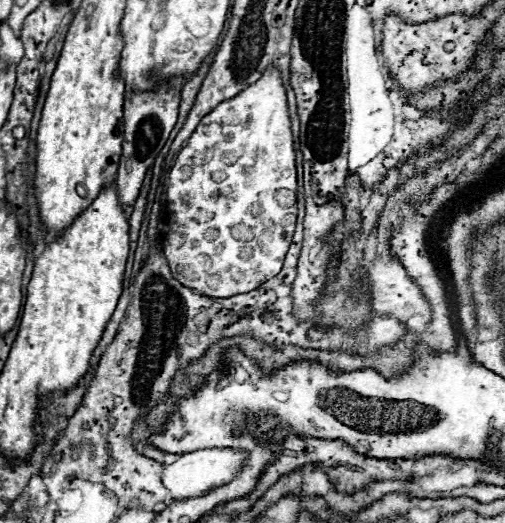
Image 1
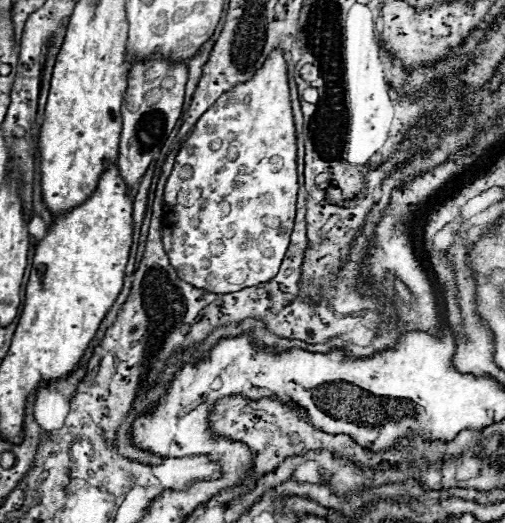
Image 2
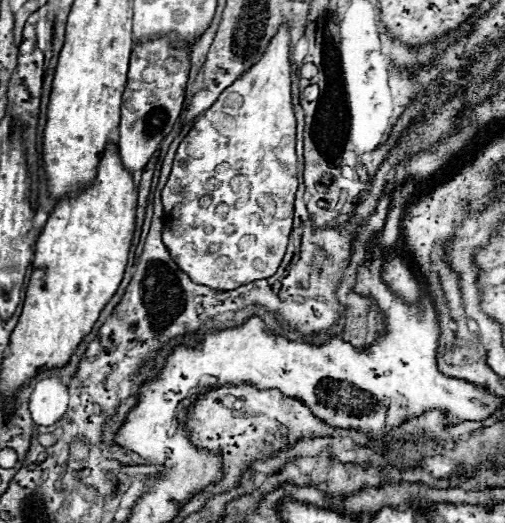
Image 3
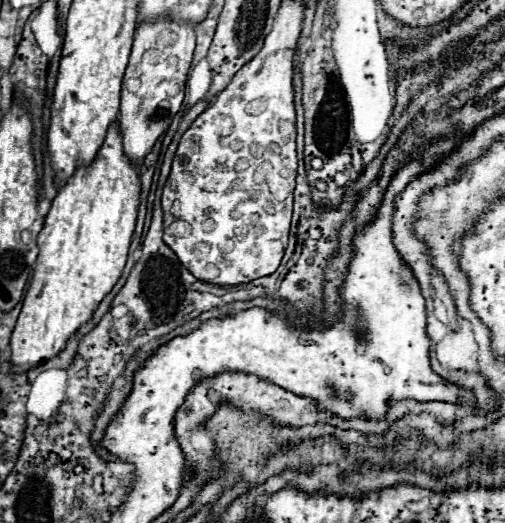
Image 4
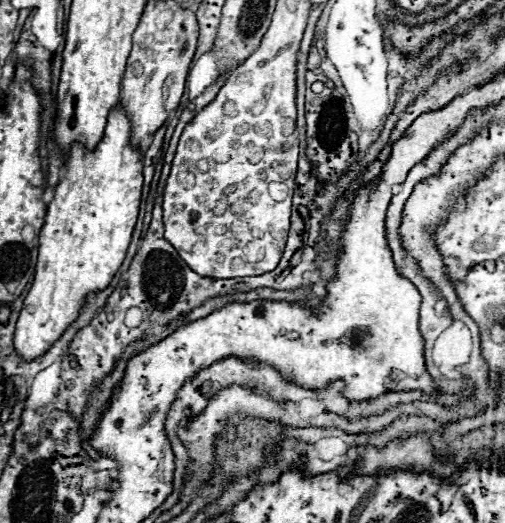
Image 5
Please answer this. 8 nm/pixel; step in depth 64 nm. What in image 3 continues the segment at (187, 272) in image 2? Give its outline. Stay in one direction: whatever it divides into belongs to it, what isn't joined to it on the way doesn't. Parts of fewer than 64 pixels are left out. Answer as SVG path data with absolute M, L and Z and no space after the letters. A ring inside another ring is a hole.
M280 28L268 50L242 78L228 86L218 100L194 122L178 146L172 174L162 190L162 240L174 262L194 284L214 290L234 290L276 274L288 246L294 218L296 180L296 118L290 92L290 32Z

